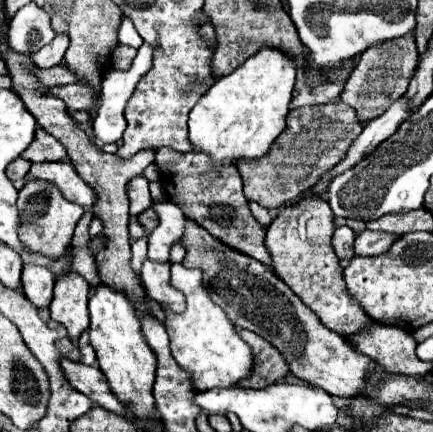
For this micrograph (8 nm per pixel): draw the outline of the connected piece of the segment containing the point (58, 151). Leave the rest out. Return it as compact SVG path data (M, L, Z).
M38 129L32 147L28 147L28 151L24 151L22 157L32 163L44 163L44 161L64 161L68 155L66 149L52 135L48 135L44 129Z

